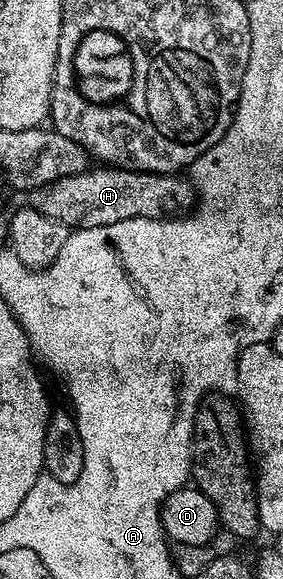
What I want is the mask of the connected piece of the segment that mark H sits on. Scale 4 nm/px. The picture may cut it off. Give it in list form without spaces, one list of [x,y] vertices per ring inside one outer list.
[[[88,168],[48,186],[26,191],[30,209],[65,224],[68,231],[101,228],[134,218],[179,216],[196,205],[195,187],[186,177],[175,174],[147,174],[143,170]]]

